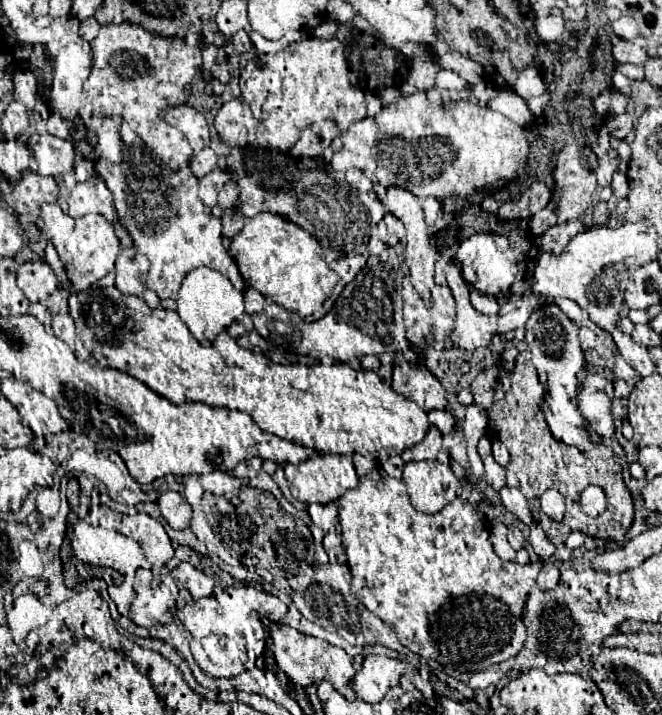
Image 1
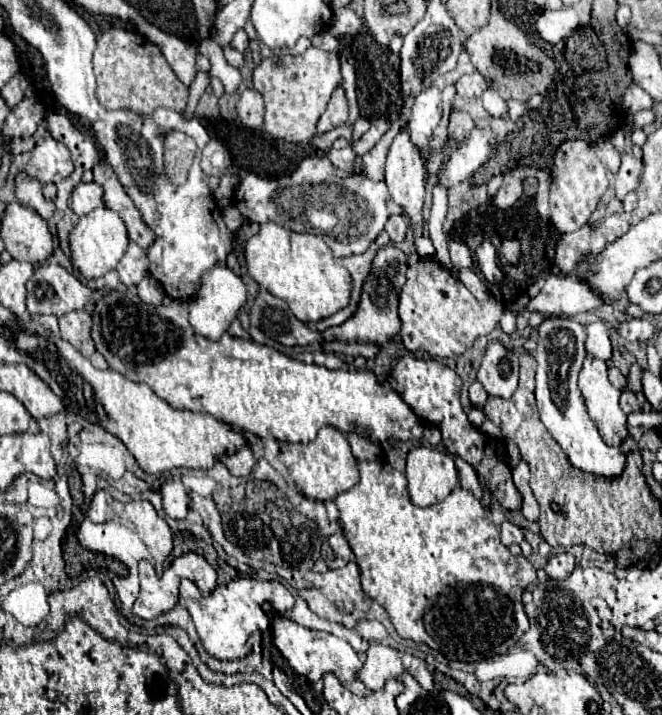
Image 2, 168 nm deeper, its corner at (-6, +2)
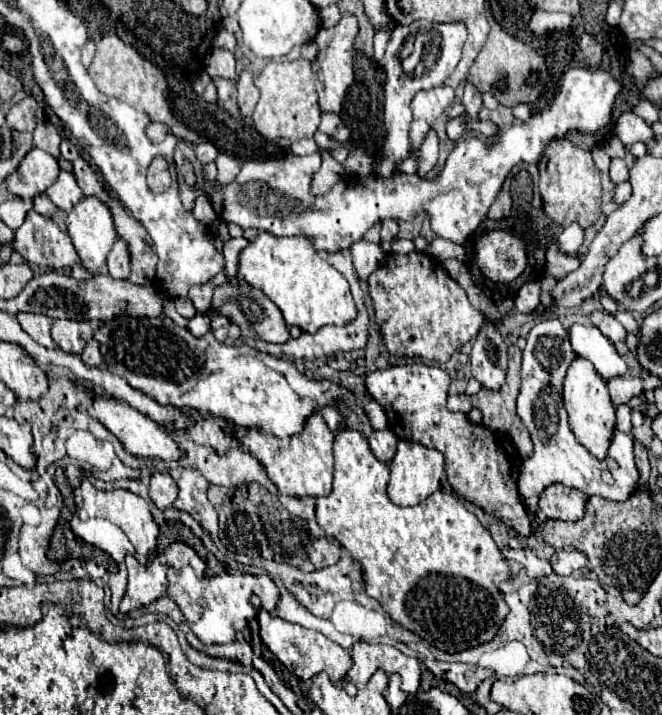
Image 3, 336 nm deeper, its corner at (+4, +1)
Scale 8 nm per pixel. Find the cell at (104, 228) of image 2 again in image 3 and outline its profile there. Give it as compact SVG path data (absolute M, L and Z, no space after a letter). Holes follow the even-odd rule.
M82 197L68 214L66 227L82 265L98 273L118 237L106 203L98 197Z

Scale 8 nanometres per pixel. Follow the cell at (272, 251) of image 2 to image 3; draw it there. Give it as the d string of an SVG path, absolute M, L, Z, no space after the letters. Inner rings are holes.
M260 231L256 241L252 241L240 253L238 273L248 281L250 287L264 291L278 305L288 325L296 325L306 333L316 333L324 325L346 325L356 317L356 305L348 287L348 281L316 253L308 237L276 237L272 233Z

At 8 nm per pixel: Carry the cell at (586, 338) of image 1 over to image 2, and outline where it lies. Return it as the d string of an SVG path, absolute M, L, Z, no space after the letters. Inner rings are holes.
M594 322L590 326L586 326L586 352L600 358L600 360L608 360L612 356L612 344L608 338L608 328L604 322Z

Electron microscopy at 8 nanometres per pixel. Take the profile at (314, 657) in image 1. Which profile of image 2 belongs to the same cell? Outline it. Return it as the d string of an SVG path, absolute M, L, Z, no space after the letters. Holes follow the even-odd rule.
M276 615L271 621L271 630L276 648L282 652L282 656L288 660L288 664L302 676L306 676L310 682L318 682L326 672L336 674L336 678L348 686L356 680L358 670L362 668L362 662L358 654L352 650L352 646L346 640L340 640L332 634L302 628L300 624L294 624L292 620L282 615Z

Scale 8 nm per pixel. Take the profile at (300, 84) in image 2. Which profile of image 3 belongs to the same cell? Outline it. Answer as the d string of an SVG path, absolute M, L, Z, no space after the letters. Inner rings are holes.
M268 61L262 73L256 77L260 89L260 101L254 109L254 127L266 139L286 137L298 141L302 137L312 137L320 125L320 107L316 95L316 73L310 61Z

